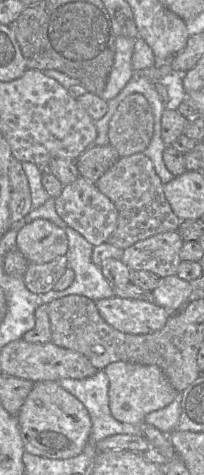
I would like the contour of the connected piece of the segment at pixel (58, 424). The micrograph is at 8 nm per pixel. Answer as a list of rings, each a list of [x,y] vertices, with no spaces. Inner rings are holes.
[[[57,381],[34,383],[16,419],[24,450],[51,459],[68,459],[80,454],[88,443],[92,428],[86,407]]]

